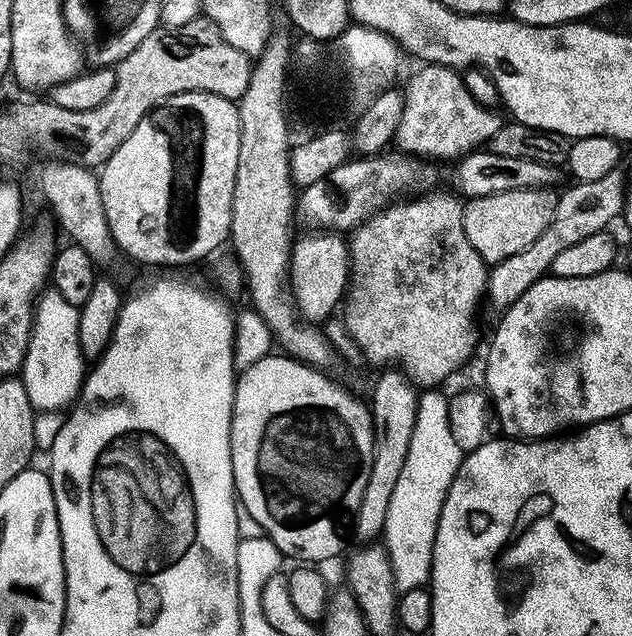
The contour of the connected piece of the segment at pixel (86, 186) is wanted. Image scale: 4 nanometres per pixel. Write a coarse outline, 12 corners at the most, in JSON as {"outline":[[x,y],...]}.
{"outline":[[49,162],[39,189],[100,266],[117,254],[98,176]]}

